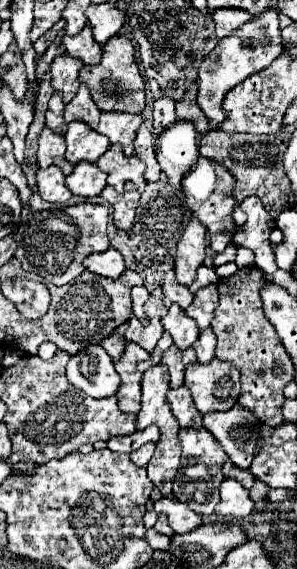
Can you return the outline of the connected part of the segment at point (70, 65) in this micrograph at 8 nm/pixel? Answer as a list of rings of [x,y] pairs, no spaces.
[[[57,56],[51,64],[51,86],[63,94],[63,102],[67,104],[73,94],[79,90],[79,70],[83,68],[83,62],[73,56]]]

